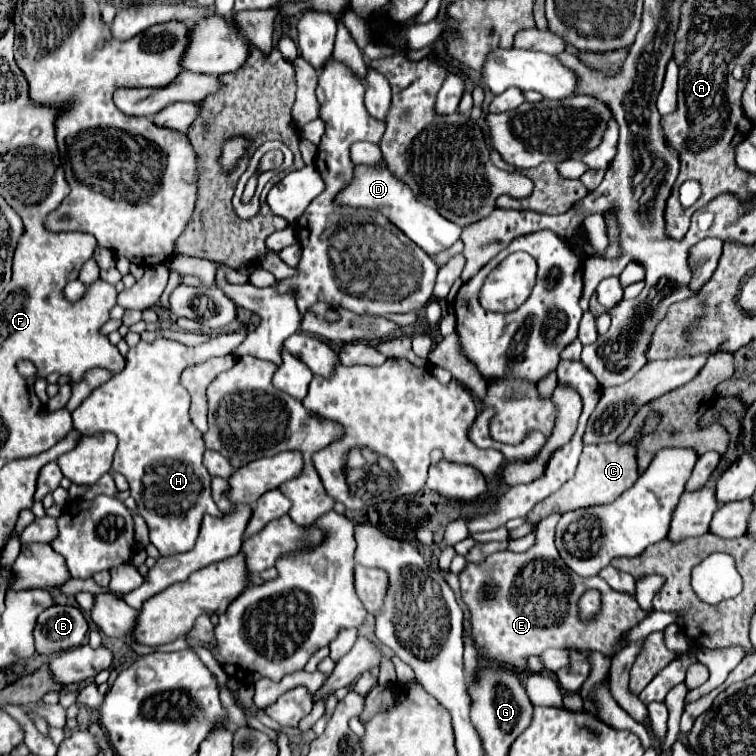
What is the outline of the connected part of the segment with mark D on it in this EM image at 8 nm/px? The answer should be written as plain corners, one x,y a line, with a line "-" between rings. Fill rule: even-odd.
357,164
351,184
347,184
337,196
335,204
351,206
351,208
367,208
381,212
391,224
395,224
407,238
411,238
419,248
423,248
429,256
435,256
437,252
449,248
455,240
459,240
461,228
457,224
451,224
447,218
443,218
435,208
425,206
415,198
411,188
399,180
389,168
379,166
365,166

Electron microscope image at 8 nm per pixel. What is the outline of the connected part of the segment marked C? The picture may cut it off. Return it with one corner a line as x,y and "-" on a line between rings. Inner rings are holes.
609,442
609,444
583,446
575,476
569,482
565,482
559,492
555,492
547,500
543,500
543,504
537,504
527,514
527,522
537,526
543,518
547,518
551,514
565,514
571,510
611,504
613,500
619,498
619,494
629,490
637,478
639,478
639,474
637,474
637,464
635,464
635,448
631,448
631,444

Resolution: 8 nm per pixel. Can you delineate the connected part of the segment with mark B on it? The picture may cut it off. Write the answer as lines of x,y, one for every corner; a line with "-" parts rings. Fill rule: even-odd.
51,606
41,612
35,626
35,648
39,654
57,654
81,646
87,634
87,620
75,606

